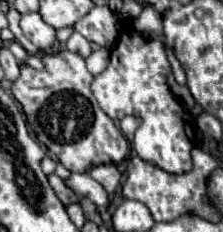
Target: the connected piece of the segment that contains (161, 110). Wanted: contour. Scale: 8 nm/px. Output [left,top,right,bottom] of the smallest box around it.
[92,22,196,174]

